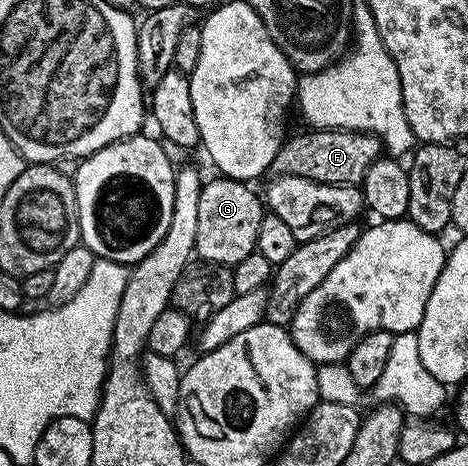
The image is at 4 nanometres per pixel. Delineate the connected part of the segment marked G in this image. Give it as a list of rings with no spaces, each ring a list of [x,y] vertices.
[[[216,178],[204,185],[199,194],[196,255],[214,266],[232,266],[243,262],[257,247],[261,219],[267,215],[262,197],[252,192],[248,183]]]

